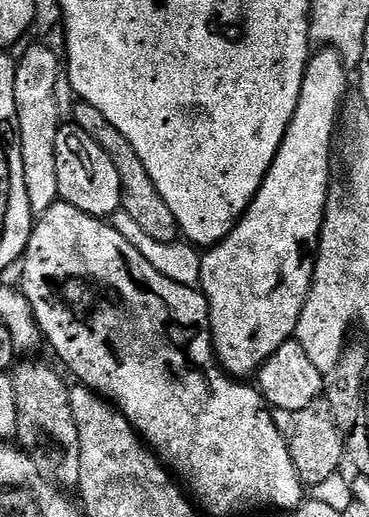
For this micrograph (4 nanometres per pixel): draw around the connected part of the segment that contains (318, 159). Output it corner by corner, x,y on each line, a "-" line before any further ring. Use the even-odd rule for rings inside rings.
320,48
309,57
308,67
304,73
302,92
298,100
298,108
290,120
284,142
280,146
278,153
276,153
275,160
272,161
272,167
269,168
268,175
264,177
264,183
252,197
248,211
242,215
235,228
221,242
217,242
215,246
211,247
201,257
199,289
202,291
204,299
208,302
208,315
212,321
212,343
216,345
216,355
220,359
221,365
224,366
231,377
237,380
251,379
248,377
251,374
253,377
260,367
263,366
264,362
270,360
270,356
274,356
274,352
278,352
278,348
282,348
282,344
293,341
296,329
298,328
298,320
302,316
302,308
306,304
308,293
312,287
312,277
316,267
316,250
320,246
320,229
324,223
324,213
328,207
328,195
334,189
334,183
332,183
332,133
336,130
336,124
338,128
338,123
342,118
342,107
349,97
348,77
350,77
350,71
344,66
343,56
339,51
331,48

